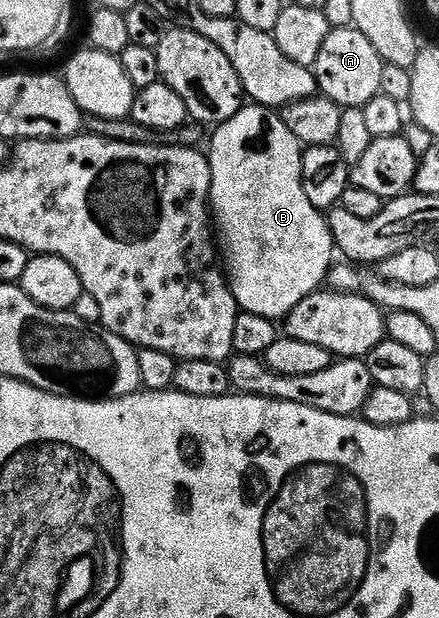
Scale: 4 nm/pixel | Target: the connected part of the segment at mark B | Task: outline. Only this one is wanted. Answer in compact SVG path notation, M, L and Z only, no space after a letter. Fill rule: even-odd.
M248 103L233 118L210 133L211 198L209 211L217 229L217 248L225 265L231 293L242 311L279 322L309 294L320 291L337 256L328 217L309 202L303 185L304 145L293 138L289 126L274 108Z

